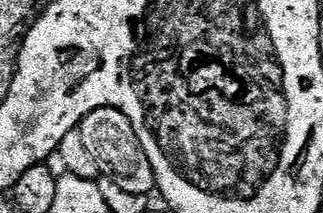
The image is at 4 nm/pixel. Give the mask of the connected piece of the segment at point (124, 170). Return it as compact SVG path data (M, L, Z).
M113 107L94 109L94 113L83 119L78 130L87 152L94 157L101 172L114 180L119 187L126 189L126 193L148 197L156 191L156 178L150 165L150 157L146 157L146 149L142 149L138 133L134 133L134 125L130 125L130 121L122 112Z

